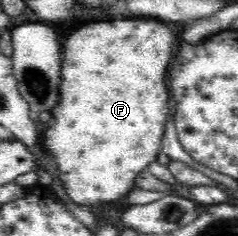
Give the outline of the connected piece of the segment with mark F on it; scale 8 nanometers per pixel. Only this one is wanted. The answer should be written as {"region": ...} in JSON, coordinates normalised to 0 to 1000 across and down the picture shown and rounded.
{"region":[[[483,72],[479,81],[408,81],[399,93],[366,97],[315,123],[282,174],[261,174],[261,284],[256,322],[261,343],[248,352],[248,403],[256,403],[256,436],[239,445],[239,462],[223,470],[223,496],[239,513],[239,530],[223,530],[214,547],[197,538],[181,564],[172,564],[172,597],[181,597],[181,623],[197,640],[197,657],[239,691],[248,708],[248,750],[256,767],[273,775],[273,801],[290,818],[290,835],[307,843],[307,856],[357,860],[357,873],[399,869],[399,860],[466,860],[466,852],[492,852],[496,843],[525,843],[525,826],[559,801],[567,784],[567,758],[584,733],[559,733],[559,725],[592,725],[601,708],[618,708],[626,691],[651,691],[660,682],[660,648],[668,631],[681,631],[676,581],[685,581],[685,547],[693,547],[693,521],[702,521],[702,496],[710,496],[710,411],[714,377],[706,360],[706,314],[714,301],[710,250],[727,242],[727,199],[735,199],[739,148],[727,148],[718,131],[718,106],[706,97],[660,89],[643,76],[563,72],[521,76]]]}

